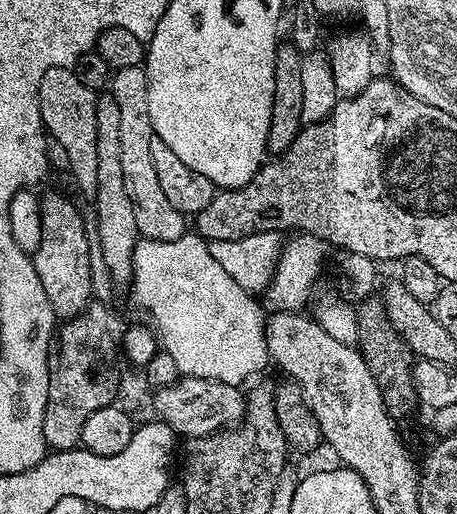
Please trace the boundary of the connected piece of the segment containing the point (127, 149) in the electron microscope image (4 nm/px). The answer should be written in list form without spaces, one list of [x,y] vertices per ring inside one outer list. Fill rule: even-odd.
[[[137,65],[117,70],[111,76],[108,91],[116,99],[116,108],[120,110],[120,163],[139,238],[147,241],[180,239],[188,232],[188,217],[168,203],[168,195],[164,195],[164,187],[160,187],[160,178],[156,175],[156,163],[152,163],[152,139],[155,135],[152,115],[148,115],[150,81],[146,78],[145,68]]]

